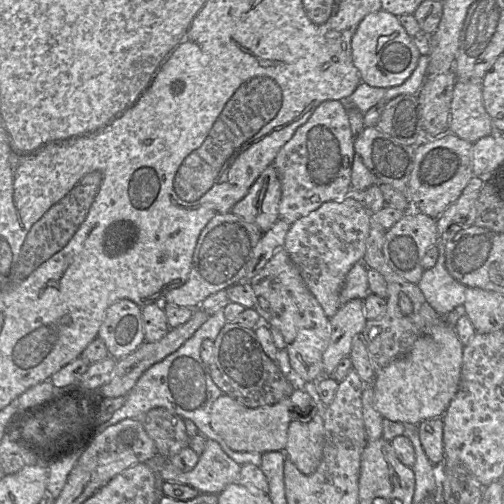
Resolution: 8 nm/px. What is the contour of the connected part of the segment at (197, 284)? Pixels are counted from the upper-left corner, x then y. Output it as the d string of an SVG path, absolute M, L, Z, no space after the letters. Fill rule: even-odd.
M232 212L213 217L199 235L188 280L179 288L168 291L163 302L196 309L208 296L237 284L246 275L246 265L262 235L255 224Z

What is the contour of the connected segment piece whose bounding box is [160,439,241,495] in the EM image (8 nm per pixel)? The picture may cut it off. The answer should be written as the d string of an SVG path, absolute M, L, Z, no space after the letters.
M207 439L205 449L196 466L189 472L183 472L171 464L169 460L160 460L160 476L164 481L185 484L195 488L201 494L216 494L225 489L229 484L236 483L241 465L232 460L214 440Z

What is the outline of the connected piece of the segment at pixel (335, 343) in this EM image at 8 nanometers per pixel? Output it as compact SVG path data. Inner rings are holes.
M358 298L341 305L330 318L331 335L322 356L324 376L331 376L339 361L349 356L352 340L365 323L364 300Z

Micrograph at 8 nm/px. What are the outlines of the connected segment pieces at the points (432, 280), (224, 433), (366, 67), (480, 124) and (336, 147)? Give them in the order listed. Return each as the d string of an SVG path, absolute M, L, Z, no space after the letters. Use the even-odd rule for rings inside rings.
M438 241L436 246L437 261L433 267L424 270L417 285L432 308L445 317L456 306L463 305L468 287L456 281L447 271L442 242Z
M223 394L212 405L210 425L232 450L264 453L284 451L287 443L288 427L293 419L302 422L304 417L298 417L294 413L294 406L289 398L284 398L273 405L249 408Z
M382 9L361 20L351 40L351 51L361 82L386 89L405 82L416 68L421 55L398 17Z
M456 80L450 106L449 132L475 143L495 131L484 107L481 82Z
M328 100L317 106L309 119L297 128L292 138L280 149L273 162L281 184L279 219L291 225L324 202L342 201L352 195L354 138L346 102Z

